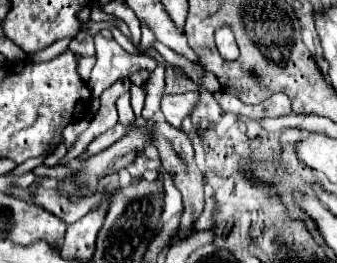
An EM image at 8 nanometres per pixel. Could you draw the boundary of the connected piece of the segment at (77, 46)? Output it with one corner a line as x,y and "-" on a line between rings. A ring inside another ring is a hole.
85,31
79,33
79,37
71,39
69,43
69,49
73,53
79,53
79,55
95,55
95,45
93,45
93,37

